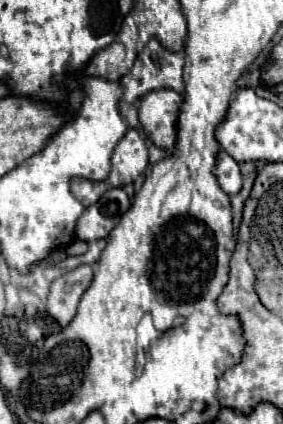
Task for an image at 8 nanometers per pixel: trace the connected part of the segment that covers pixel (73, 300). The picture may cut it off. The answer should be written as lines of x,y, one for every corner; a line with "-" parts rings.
80,265
72,271
60,275
50,285
46,309
62,327
66,327
74,319
78,301
80,301
82,293
88,289
90,281
92,281
92,267

